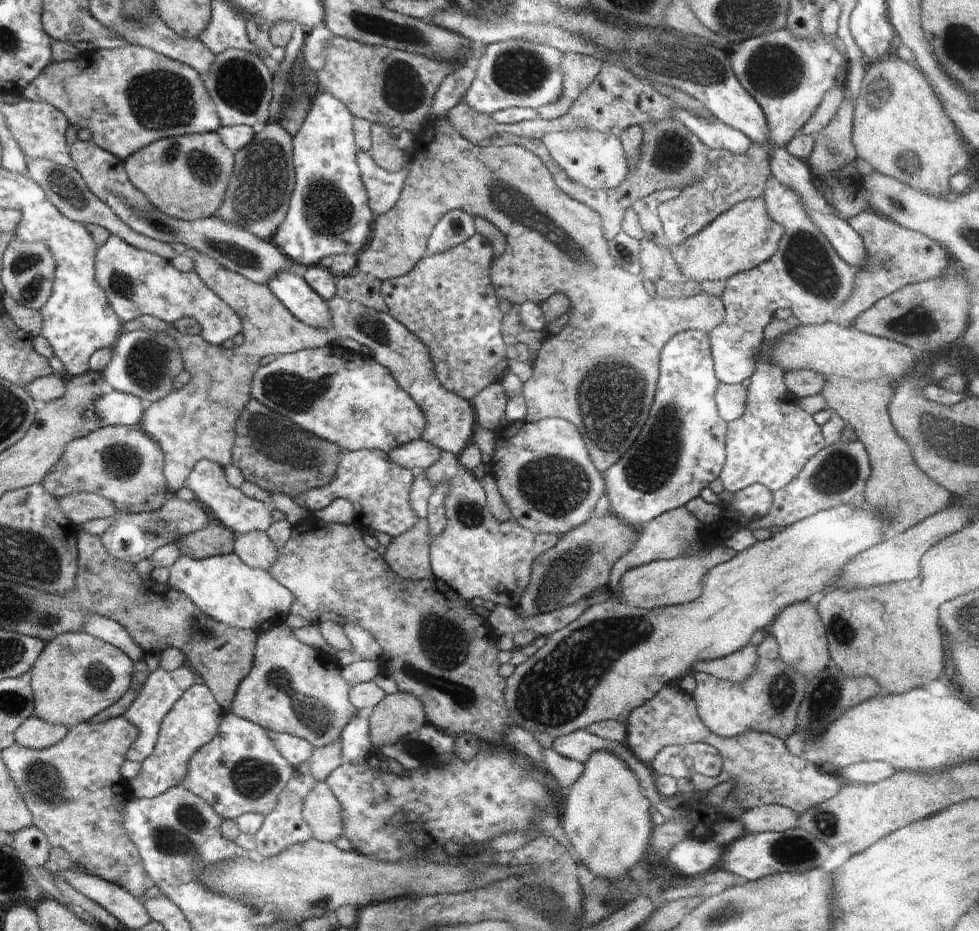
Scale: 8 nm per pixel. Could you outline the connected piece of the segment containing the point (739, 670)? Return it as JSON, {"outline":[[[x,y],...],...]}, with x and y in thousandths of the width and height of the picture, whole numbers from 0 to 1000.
{"outline":[[[770,692],[759,694],[756,698],[739,705],[737,707],[731,707],[731,709],[719,709],[719,711],[713,711],[709,715],[711,722],[721,722],[729,728],[735,728],[735,730],[746,730],[750,735],[762,730],[772,715],[772,709],[774,709],[774,695]]]}

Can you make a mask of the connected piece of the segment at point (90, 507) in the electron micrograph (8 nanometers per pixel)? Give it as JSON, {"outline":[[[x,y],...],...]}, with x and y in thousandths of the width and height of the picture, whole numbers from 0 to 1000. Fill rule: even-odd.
{"outline":[[[76,528],[57,535],[65,552],[78,564],[89,559],[113,555],[118,551],[117,542],[93,530]]]}

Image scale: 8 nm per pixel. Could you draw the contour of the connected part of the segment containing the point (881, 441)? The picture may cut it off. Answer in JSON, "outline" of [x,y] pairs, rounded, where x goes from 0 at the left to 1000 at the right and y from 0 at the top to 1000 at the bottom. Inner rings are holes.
{"outline":[[[851,403],[842,406],[843,412],[838,423],[845,438],[860,449],[862,454],[868,455],[888,491],[890,509],[884,521],[884,544],[907,548],[913,556],[912,570],[925,569],[968,546],[974,532],[936,502],[925,475],[911,459],[908,435],[914,424],[913,412],[899,407],[872,409]]]}

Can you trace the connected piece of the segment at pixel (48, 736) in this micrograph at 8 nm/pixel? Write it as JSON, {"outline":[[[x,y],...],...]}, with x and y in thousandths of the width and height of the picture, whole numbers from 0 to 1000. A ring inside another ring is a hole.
{"outline":[[[35,769],[30,771],[16,786],[15,799],[37,807],[56,802],[72,782],[64,779],[51,779]]]}

